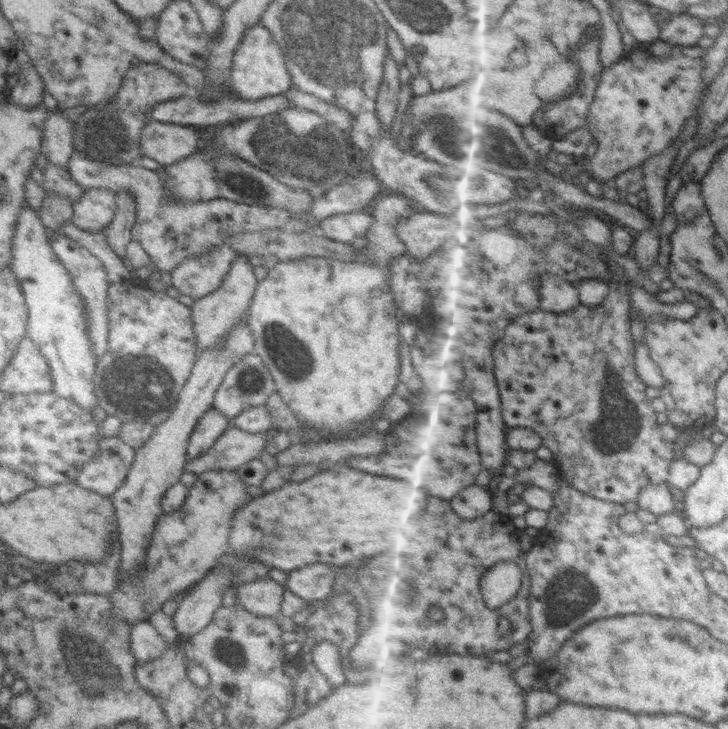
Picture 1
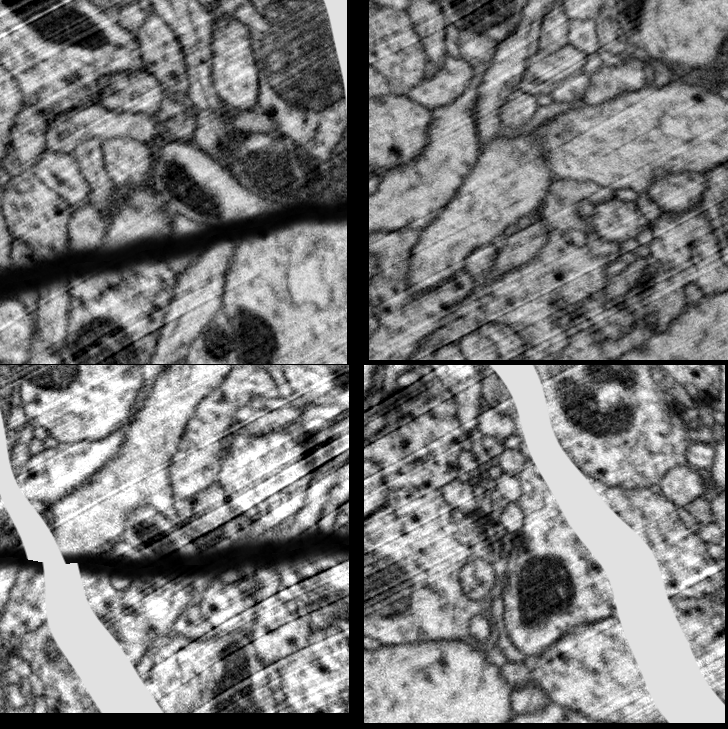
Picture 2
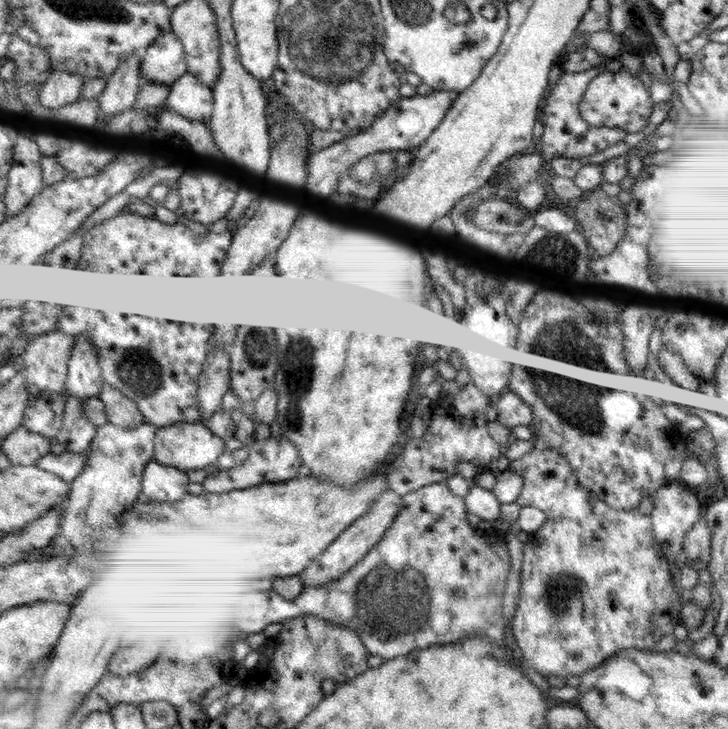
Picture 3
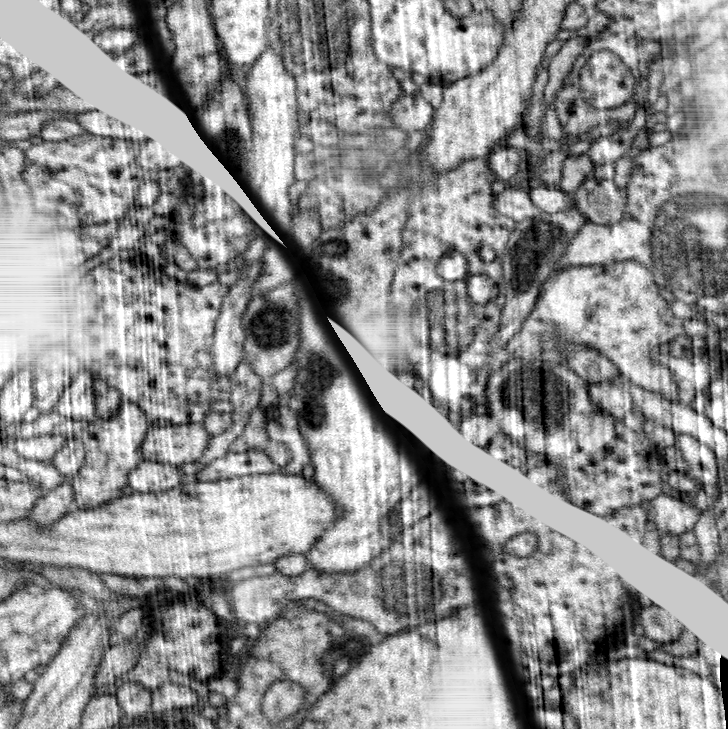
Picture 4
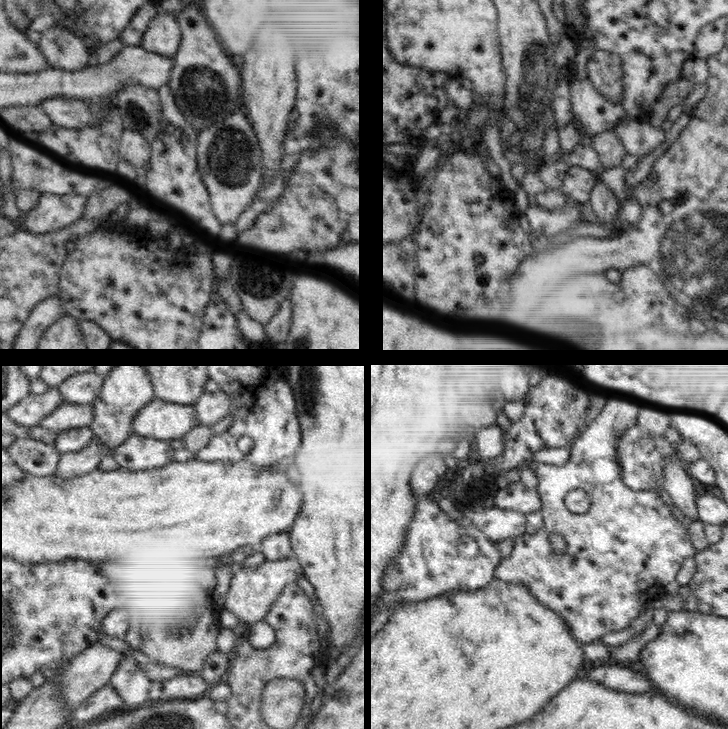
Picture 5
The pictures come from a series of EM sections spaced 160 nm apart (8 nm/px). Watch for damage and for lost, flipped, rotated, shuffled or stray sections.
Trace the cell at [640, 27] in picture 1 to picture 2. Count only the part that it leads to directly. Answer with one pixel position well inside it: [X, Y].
[198, 461]

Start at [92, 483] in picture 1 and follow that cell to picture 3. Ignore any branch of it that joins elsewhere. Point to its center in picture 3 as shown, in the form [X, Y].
[68, 466]

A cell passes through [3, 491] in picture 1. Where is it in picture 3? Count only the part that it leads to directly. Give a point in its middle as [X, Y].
[23, 447]

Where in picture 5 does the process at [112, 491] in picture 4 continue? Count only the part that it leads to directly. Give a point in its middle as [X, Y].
[128, 389]

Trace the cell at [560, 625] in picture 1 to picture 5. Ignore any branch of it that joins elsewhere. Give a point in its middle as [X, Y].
[620, 554]

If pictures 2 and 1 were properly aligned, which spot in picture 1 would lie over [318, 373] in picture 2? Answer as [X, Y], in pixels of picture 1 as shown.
[678, 4]

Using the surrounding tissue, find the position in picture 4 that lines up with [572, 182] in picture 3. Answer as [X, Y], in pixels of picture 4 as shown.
[573, 170]

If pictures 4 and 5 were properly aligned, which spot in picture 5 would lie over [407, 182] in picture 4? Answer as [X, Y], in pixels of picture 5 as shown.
[429, 185]

